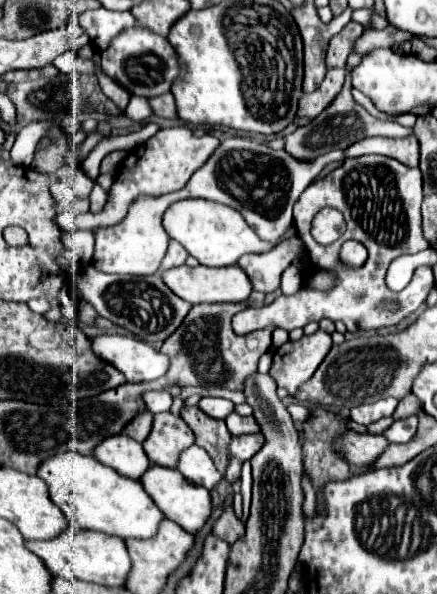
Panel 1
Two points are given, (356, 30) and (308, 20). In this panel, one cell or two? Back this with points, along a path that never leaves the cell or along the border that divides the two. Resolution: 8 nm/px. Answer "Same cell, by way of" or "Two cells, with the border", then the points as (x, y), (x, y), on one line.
Two cells, with the border (327, 69), (325, 57), (330, 40), (352, 21)

